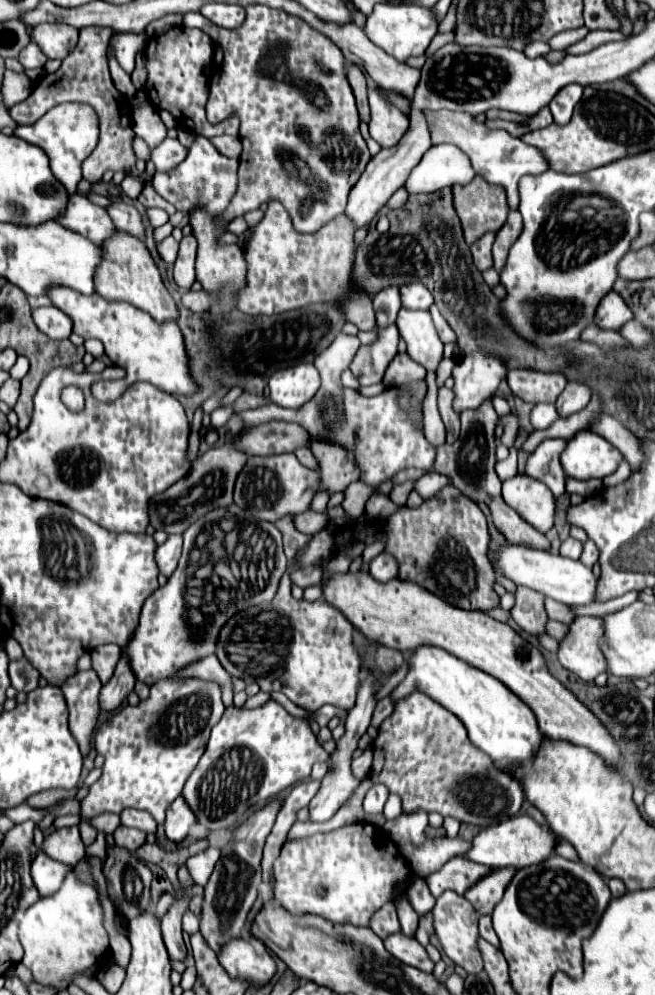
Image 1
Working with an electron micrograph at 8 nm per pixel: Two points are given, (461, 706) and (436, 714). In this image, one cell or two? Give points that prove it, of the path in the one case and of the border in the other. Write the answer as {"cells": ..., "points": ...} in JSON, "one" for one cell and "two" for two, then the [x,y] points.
{"cells":"two","points":[[394,702],[416,690],[426,693],[431,699],[443,705],[445,709],[454,713],[461,720],[461,723],[467,728],[471,743],[487,755]]}

